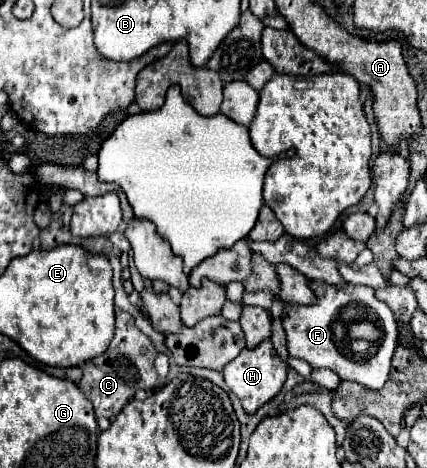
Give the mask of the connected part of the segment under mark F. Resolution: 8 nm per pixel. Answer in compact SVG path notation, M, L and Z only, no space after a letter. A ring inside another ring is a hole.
M309 280L309 286L317 296L315 304L289 304L285 308L287 314L283 314L289 356L309 362L311 368L329 368L339 374L341 380L351 380L365 388L379 390L389 378L391 358L397 346L397 322L391 308L377 300L369 286L333 286L315 280ZM341 330L347 334L343 342Z

